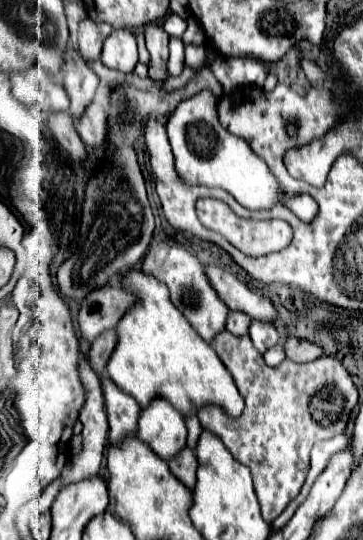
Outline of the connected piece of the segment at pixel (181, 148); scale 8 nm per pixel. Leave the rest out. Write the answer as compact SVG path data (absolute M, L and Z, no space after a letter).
M203 91L181 101L167 121L167 133L175 155L175 167L185 181L193 185L219 185L221 181L221 188L250 210L271 209L281 203L303 221L311 221L317 215L317 203L311 195L301 193L295 197L285 197L279 181L269 171L267 163L253 155L255 151L249 147L249 143L221 127L217 119L217 97L213 93Z

